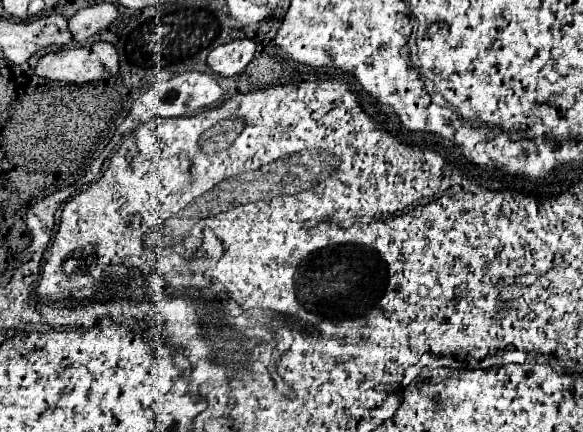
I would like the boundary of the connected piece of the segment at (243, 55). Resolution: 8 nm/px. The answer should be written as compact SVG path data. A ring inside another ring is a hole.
M244 38L244 40L232 40L228 44L222 44L214 48L208 54L208 66L212 72L220 76L236 76L240 74L246 64L254 56L254 42Z

